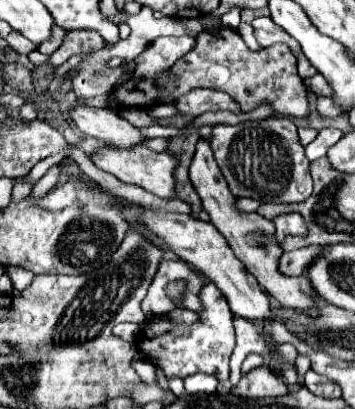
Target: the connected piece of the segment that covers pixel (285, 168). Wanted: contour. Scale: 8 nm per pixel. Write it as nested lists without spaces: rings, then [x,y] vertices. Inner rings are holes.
[[[270,116],[266,120],[248,120],[236,126],[212,126],[208,144],[214,152],[228,188],[236,196],[268,202],[278,196],[278,202],[304,202],[312,194],[310,160],[304,156],[304,146],[298,140],[296,124],[284,116]]]

